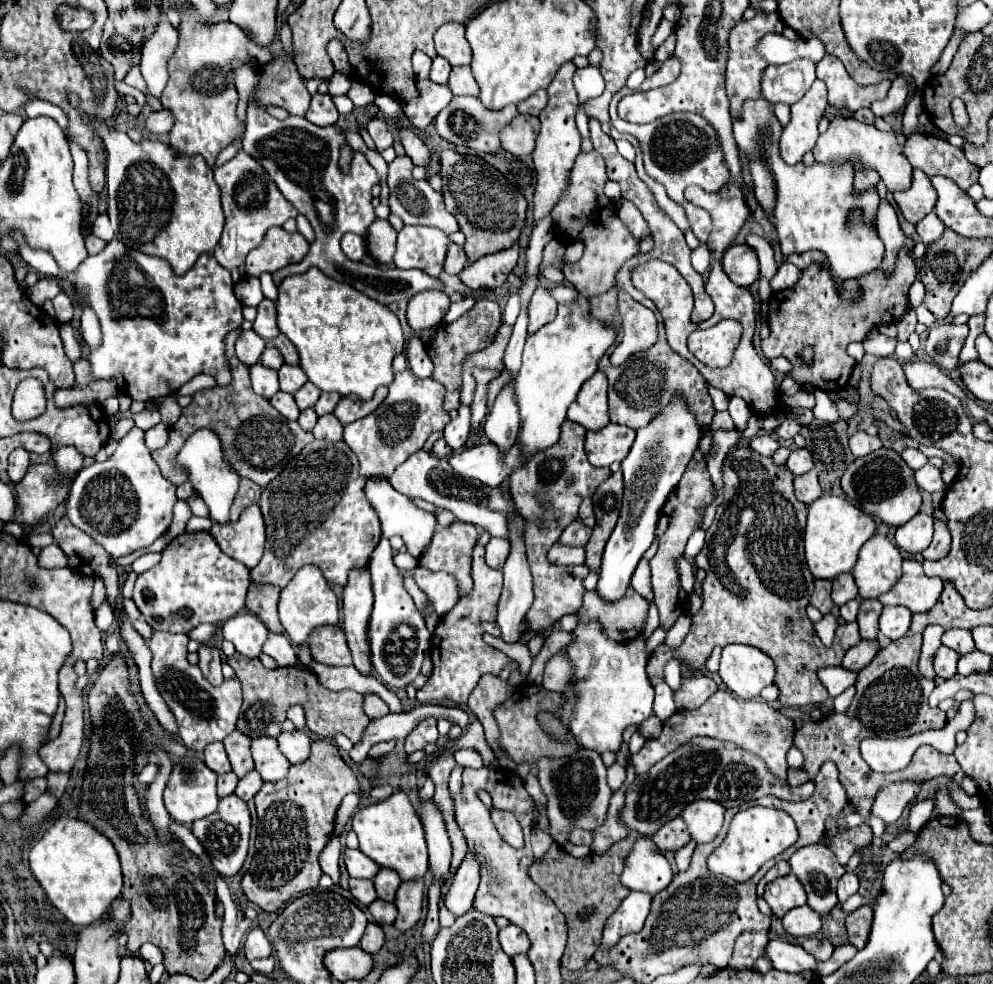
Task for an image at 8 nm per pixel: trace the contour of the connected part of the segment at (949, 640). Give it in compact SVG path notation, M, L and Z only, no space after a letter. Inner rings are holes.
M950 629L942 635L942 643L950 649L954 649L956 653L964 655L974 651L974 641L972 641L972 633L970 631L962 631L962 629Z

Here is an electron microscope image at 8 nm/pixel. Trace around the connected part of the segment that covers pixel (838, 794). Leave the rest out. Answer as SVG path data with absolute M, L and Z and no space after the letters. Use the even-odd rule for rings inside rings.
M824 763L824 765L820 767L818 775L814 777L814 785L816 785L816 789L814 789L814 795L810 797L810 801L790 803L790 801L778 799L778 797L762 797L762 799L754 801L756 805L768 805L768 807L784 809L784 811L794 819L800 837L798 837L798 841L796 841L792 847L788 847L788 849L780 855L780 857L786 859L786 861L790 859L790 855L792 855L796 849L800 849L800 847L804 847L804 845L810 845L810 843L818 843L820 837L824 835L824 821L826 821L826 817L828 817L828 815L838 817L838 811L840 811L842 805L846 805L846 801L848 801L848 797L846 797L846 789L844 789L842 783L838 781L838 769L836 769L834 763Z

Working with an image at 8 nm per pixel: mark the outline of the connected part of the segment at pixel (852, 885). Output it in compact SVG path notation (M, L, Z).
M844 873L842 879L838 881L838 889L836 889L836 893L838 893L838 901L840 901L840 903L846 901L850 895L854 895L854 893L858 891L858 887L860 887L858 877L856 877L854 873Z

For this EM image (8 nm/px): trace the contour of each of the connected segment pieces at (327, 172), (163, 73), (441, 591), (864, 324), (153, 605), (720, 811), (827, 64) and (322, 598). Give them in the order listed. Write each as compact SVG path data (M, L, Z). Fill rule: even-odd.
M256 93L248 99L246 109L246 133L242 147L246 153L256 157L260 165L268 171L268 175L274 179L276 187L282 191L282 195L298 209L300 215L304 215L314 233L316 239L310 243L310 251L298 265L288 265L286 269L280 269L272 273L272 279L276 285L282 283L284 277L306 273L310 267L318 267L324 275L348 283L360 293L372 297L374 301L382 305L390 305L394 301L410 299L418 291L426 289L438 289L444 291L444 283L434 277L426 277L422 271L402 271L402 269L380 269L370 267L364 263L350 261L340 251L340 239L344 233L366 233L368 225L376 219L374 207L372 207L372 195L370 189L380 183L380 177L376 169L366 161L362 153L356 153L350 165L350 173L342 175L338 169L338 155L340 145L346 143L346 137L336 127L318 127L302 117L288 117L284 121L272 117L264 107L256 105ZM262 141L268 141L262 145Z
M162 17L156 33L142 47L142 63L140 63L142 77L148 83L150 95L156 99L162 95L166 87L166 81L168 81L166 65L168 65L168 59L174 55L176 45L178 45L178 33L170 25L170 21Z
M416 567L412 571L418 587L430 597L436 613L440 617L444 617L460 599L460 591L458 591L458 583L450 573L444 571L428 571L424 567Z
M908 237L904 249L898 255L896 271L892 275L884 277L880 271L872 271L866 277L860 277L858 281L864 285L864 297L856 303L840 299L834 279L826 267L814 263L804 269L800 281L792 289L774 293L770 297L770 337L762 341L762 353L768 359L778 355L786 357L794 367L790 377L794 377L800 385L810 383L826 393L842 389L848 383L848 377L856 363L846 353L848 343L864 341L870 329L878 327L880 323L896 323L908 311L906 293L916 279L916 265L914 259L910 259L912 247L914 243ZM808 345L814 347L814 359L810 365L800 361L800 351Z
M182 533L162 551L162 561L154 569L138 575L134 603L154 631L188 633L200 623L224 623L240 613L248 585L248 569L226 557L210 533Z
M698 799L684 807L682 817L696 843L712 841L724 821L724 807L712 799Z
M826 55L816 65L816 73L818 73L818 79L822 79L828 87L828 103L848 111L870 107L874 101L884 99L892 83L892 81L882 81L876 85L858 85L848 75L842 61L834 55Z
M304 565L292 577L288 587L282 589L278 611L280 611L280 623L286 629L286 635L296 645L302 645L314 627L320 627L324 623L338 625L338 613L340 613L338 611L338 599L336 599L334 591L330 589L328 581L324 579L322 571L316 565Z

